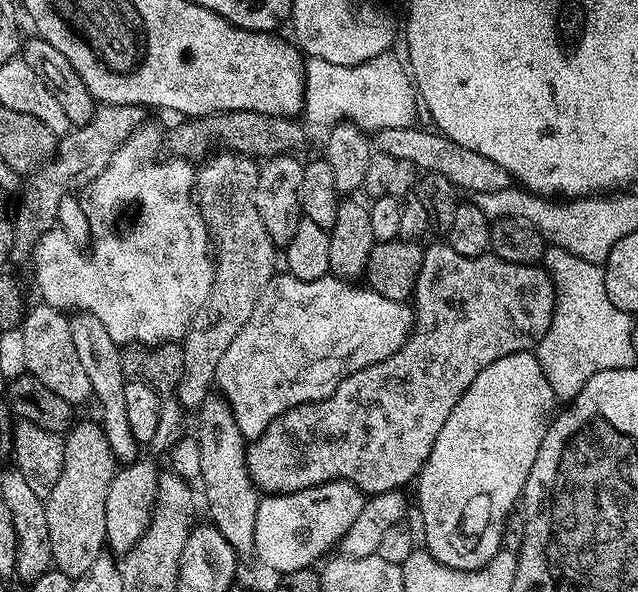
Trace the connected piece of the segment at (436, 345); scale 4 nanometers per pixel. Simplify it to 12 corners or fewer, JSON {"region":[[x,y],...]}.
{"region":[[423,250],[413,329],[248,444],[258,492],[420,475],[459,397],[532,352],[544,266]]}

